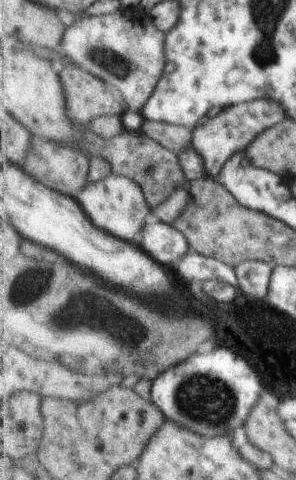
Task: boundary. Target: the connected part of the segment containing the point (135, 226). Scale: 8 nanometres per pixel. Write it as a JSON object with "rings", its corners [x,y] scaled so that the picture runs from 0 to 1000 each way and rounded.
{"rings":[[[378,360],[348,375],[301,379],[274,402],[260,402],[253,415],[321,471],[358,479],[395,496],[446,502],[456,508],[466,508],[470,500],[483,500],[476,479],[483,479],[490,458],[514,435],[480,388],[456,373]]]}

